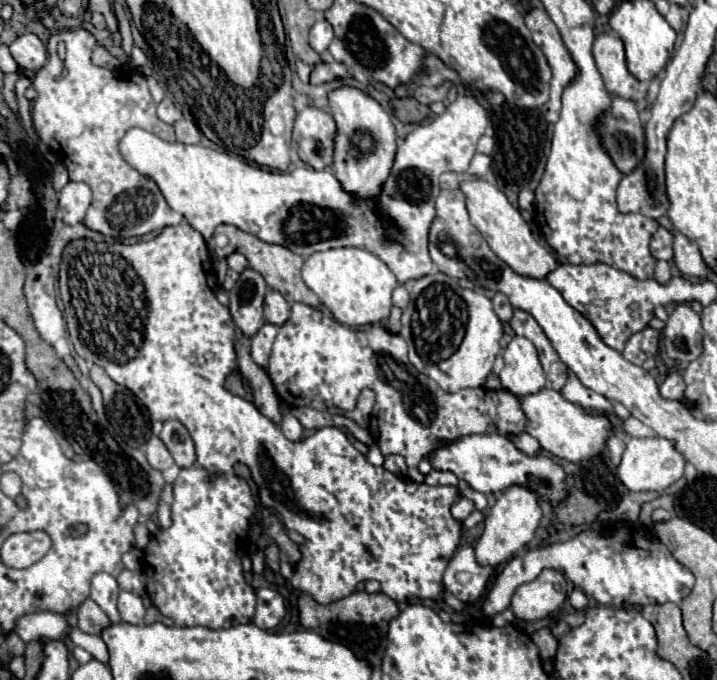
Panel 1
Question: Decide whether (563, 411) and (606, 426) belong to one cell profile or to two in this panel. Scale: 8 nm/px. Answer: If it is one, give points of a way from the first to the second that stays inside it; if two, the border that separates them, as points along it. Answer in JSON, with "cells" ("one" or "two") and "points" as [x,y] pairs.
{"cells":"one","points":[[586,421]]}

